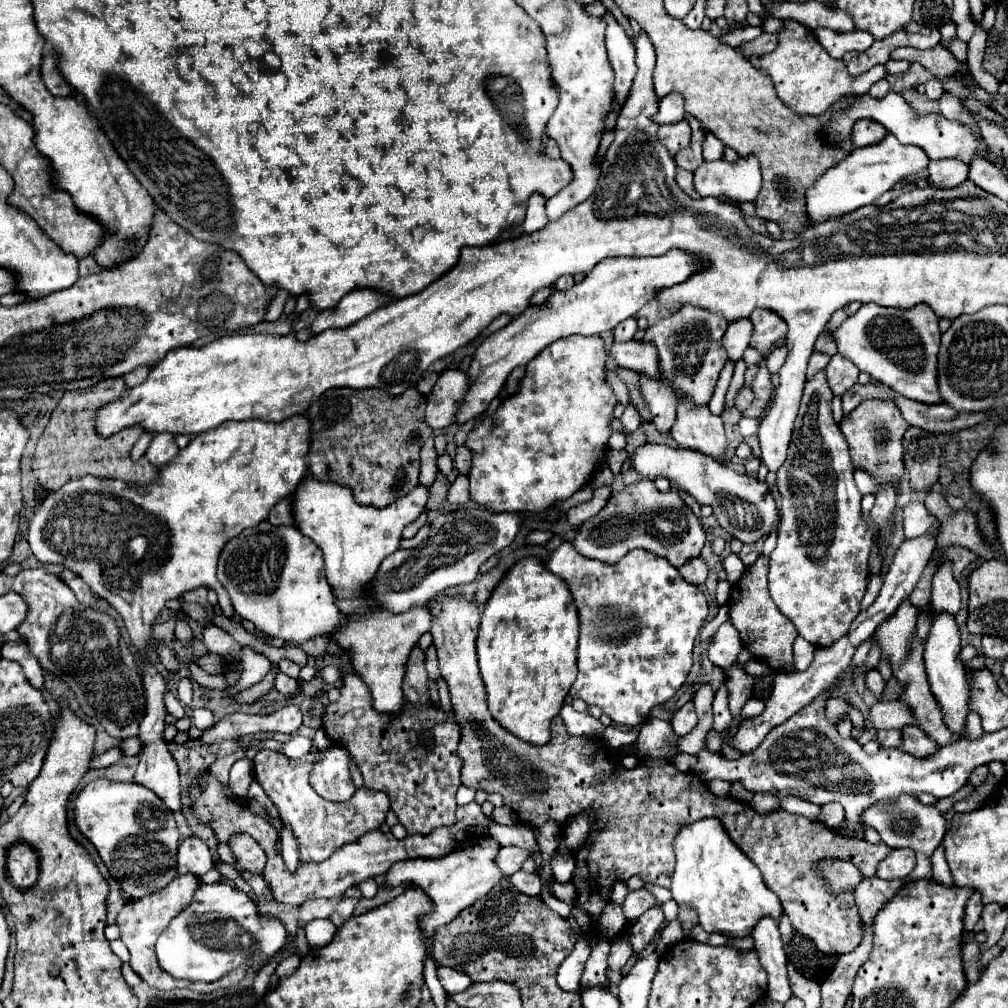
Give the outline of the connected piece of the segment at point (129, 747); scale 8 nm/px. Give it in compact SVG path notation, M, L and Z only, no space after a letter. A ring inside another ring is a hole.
M139 737L125 739L125 741L119 743L119 751L123 751L123 755L127 755L127 757L139 755L139 753L141 753L141 747L143 747L143 741L141 741Z

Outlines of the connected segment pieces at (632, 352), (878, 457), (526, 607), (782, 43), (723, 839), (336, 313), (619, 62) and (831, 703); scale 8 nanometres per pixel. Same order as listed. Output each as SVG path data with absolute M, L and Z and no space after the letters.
M631 339L631 341L623 341L623 343L613 343L611 349L613 351L609 351L609 353L613 353L613 359L619 363L619 367L649 375L653 379L661 379L657 347L653 343Z
M881 399L863 401L847 417L843 417L843 423L841 423L841 431L847 437L853 465L865 469L877 481L887 481L887 479L905 475L903 435L907 429L909 429L909 423L903 419L897 405L893 405L893 401L881 401Z
M537 557L519 561L495 587L489 601L485 603L479 635L477 635L477 657L479 669L487 691L487 705L491 715L515 737L545 745L551 739L551 719L561 711L565 697L577 677L577 637L579 637L579 615L573 607L569 587L557 575L545 571Z
M787 19L783 31L777 33L779 35L779 45L775 51L763 55L759 59L761 69L769 73L769 77L773 79L777 97L781 97L781 101L797 111L799 115L823 115L835 101L839 101L845 95L861 95L867 93L869 87L883 79L887 75L883 65L877 65L857 77L849 75L843 59L833 59L815 39L813 31L803 27L797 21Z
M701 819L681 829L675 839L677 867L673 873L671 893L677 903L693 905L699 913L699 925L705 931L721 933L725 937L751 935L757 919L769 915L777 923L783 917L781 901L763 883L761 871L743 851L733 847L729 835L717 819Z
M357 289L349 295L345 295L337 307L333 309L325 309L317 315L317 319L311 323L309 331L313 335L319 335L321 331L325 329L331 329L331 327L345 327L345 325L353 325L355 321L363 319L365 315L377 311L379 307L391 303L393 299L383 295L383 293L377 293L377 291L365 291L365 289Z
M611 13L603 17L607 21L609 29L609 61L615 71L615 101L617 105L625 105L625 99L629 97L629 87L633 85L637 65L635 65L635 47L623 27L615 21Z
M833 697L827 701L827 717L837 723L839 719L847 717L849 713L849 707L851 707L851 701L845 699L845 697Z

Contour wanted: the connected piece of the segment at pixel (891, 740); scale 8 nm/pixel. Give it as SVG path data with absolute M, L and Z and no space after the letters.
M879 731L877 741L881 747L891 749L891 747L901 747L901 731Z

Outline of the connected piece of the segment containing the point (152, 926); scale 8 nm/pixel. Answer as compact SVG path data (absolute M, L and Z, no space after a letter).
M187 873L187 875L177 875L177 879L173 879L173 883L169 883L167 887L163 887L161 891L155 891L153 895L147 895L145 899L139 899L139 901L131 901L127 903L121 913L117 915L117 925L121 929L121 941L127 945L129 953L131 953L131 967L133 971L143 979L147 981L151 987L157 987L157 989L177 989L177 987L187 987L187 989L193 989L193 991L199 991L199 993L209 993L209 991L217 991L217 989L223 989L223 987L231 987L235 983L239 983L245 975L247 975L247 969L249 967L239 967L237 971L231 971L229 975L223 975L221 979L213 981L213 983L189 983L187 979L171 979L169 973L165 973L159 963L157 963L157 957L155 957L155 941L157 937L161 935L161 931L167 927L167 923L181 911L185 909L191 899L193 899L193 893L197 889L199 881L195 875Z

